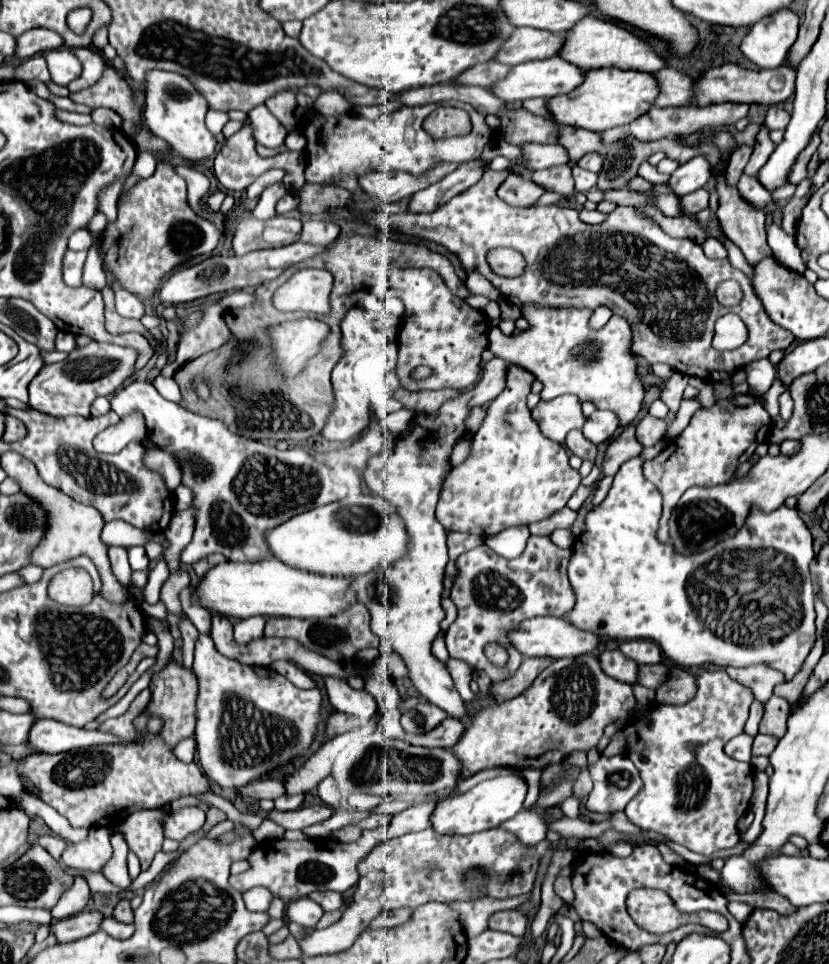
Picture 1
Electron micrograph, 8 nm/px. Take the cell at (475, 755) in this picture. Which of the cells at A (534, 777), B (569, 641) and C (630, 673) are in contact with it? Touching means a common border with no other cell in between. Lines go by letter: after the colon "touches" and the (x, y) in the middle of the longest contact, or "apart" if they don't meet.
A: touches (532, 768)
B: touches (574, 655)
C: touches (610, 675)

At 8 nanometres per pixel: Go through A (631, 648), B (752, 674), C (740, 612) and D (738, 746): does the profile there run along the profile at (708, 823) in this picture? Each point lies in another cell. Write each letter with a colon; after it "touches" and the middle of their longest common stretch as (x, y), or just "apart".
A: apart
B: touches (740, 683)
C: touches (708, 665)
D: touches (729, 755)

